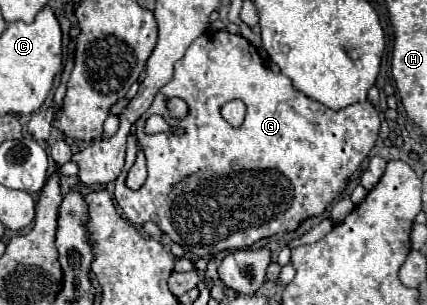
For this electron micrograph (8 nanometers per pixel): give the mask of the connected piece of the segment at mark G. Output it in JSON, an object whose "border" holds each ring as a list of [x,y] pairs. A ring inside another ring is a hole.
{"border":[[[207,31],[197,37],[185,57],[175,63],[173,79],[157,93],[153,105],[139,123],[135,123],[135,139],[147,157],[149,175],[145,185],[139,191],[131,191],[125,181],[117,181],[115,199],[133,225],[141,227],[147,221],[155,221],[163,233],[197,257],[209,257],[229,249],[245,249],[277,233],[297,231],[303,221],[319,217],[327,205],[343,193],[349,177],[373,149],[377,135],[379,113],[371,101],[333,111],[297,91],[285,75],[269,71],[257,49],[241,35]],[[169,97],[181,97],[187,103],[187,117],[177,119],[169,115]],[[233,99],[241,99],[247,105],[245,121],[237,129],[233,129],[219,113],[221,105]],[[153,113],[161,115],[169,125],[185,127],[185,135],[147,135],[143,131],[145,121]]]}

